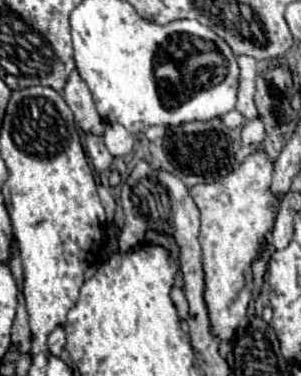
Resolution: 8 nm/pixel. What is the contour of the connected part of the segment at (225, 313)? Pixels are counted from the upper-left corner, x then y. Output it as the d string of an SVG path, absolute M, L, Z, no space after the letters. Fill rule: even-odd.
M265 153L249 155L237 169L225 179L211 185L195 185L189 189L197 209L201 211L201 235L199 243L203 249L203 271L205 271L205 301L215 335L221 341L229 341L235 325L245 317L251 297L251 261L259 251L265 233L271 231L279 201L271 193L273 165Z

